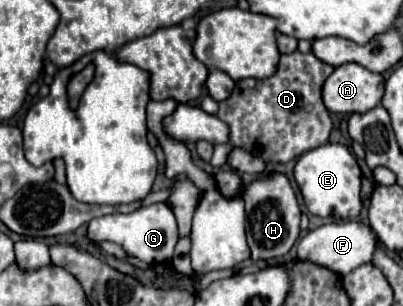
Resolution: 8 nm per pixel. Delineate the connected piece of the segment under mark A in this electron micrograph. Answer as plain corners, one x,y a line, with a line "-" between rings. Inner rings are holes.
344,63
326,79
322,101
332,113
366,113
380,103
382,93
382,75
370,73
358,63

